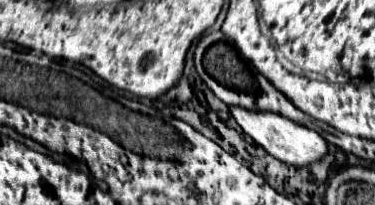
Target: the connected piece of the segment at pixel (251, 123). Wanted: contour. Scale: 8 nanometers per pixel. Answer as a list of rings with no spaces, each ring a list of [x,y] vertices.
[[[231,108],[231,114],[247,136],[251,136],[271,156],[275,156],[277,160],[281,160],[289,166],[311,168],[311,164],[321,162],[329,154],[329,146],[327,146],[323,136],[319,136],[311,128],[305,128],[301,124],[291,122],[289,118],[283,118],[283,116],[273,114],[273,112],[249,112],[249,110],[243,110],[243,108]]]

